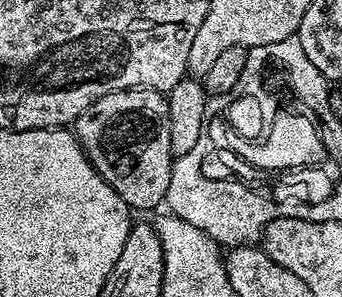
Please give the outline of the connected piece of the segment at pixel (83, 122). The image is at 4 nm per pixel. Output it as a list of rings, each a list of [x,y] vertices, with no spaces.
[[[128,88],[112,92],[87,106],[87,110],[83,110],[83,114],[79,114],[79,118],[73,121],[71,128],[79,147],[85,152],[87,163],[101,175],[102,180],[109,183],[119,198],[123,198],[126,209],[142,208],[149,212],[165,204],[175,157],[170,144],[169,102],[162,93],[150,88]]]

